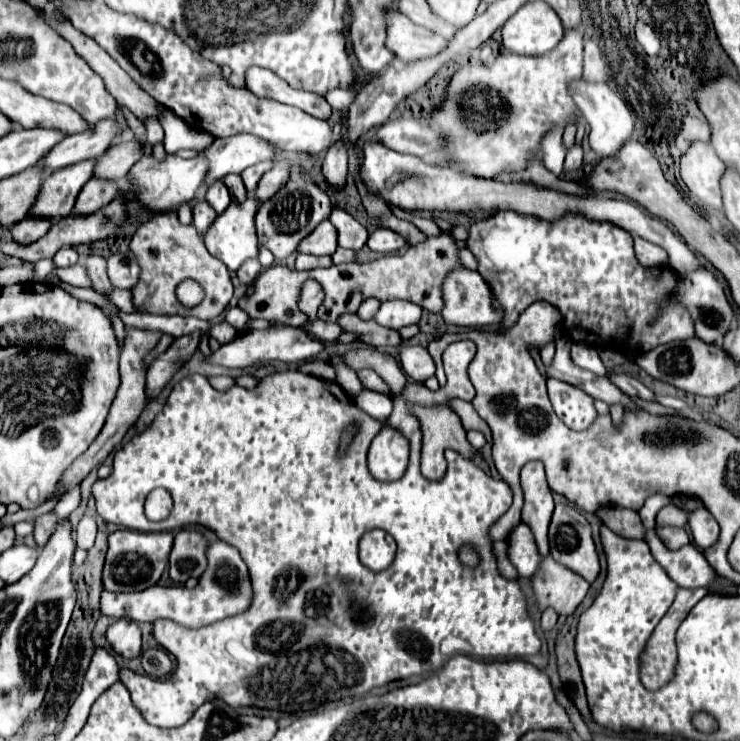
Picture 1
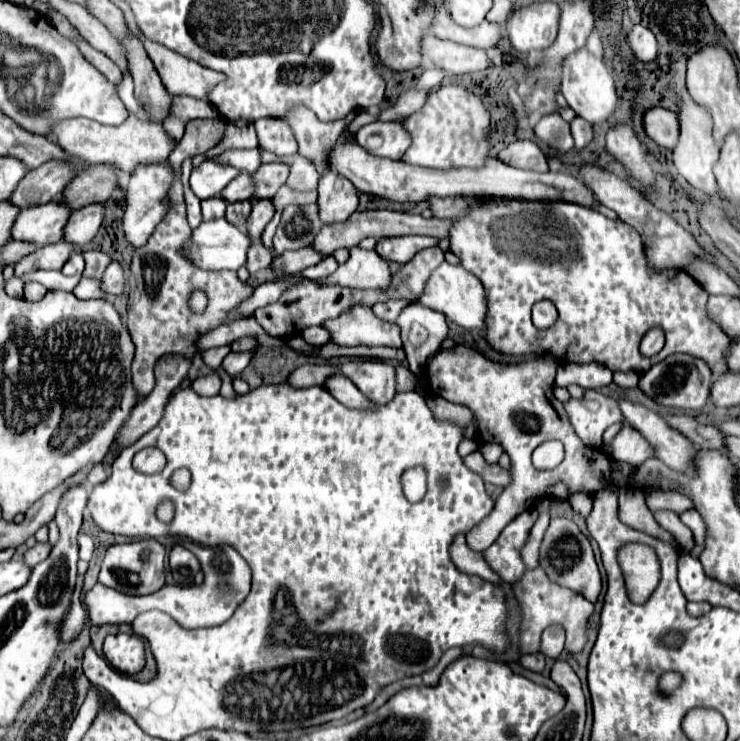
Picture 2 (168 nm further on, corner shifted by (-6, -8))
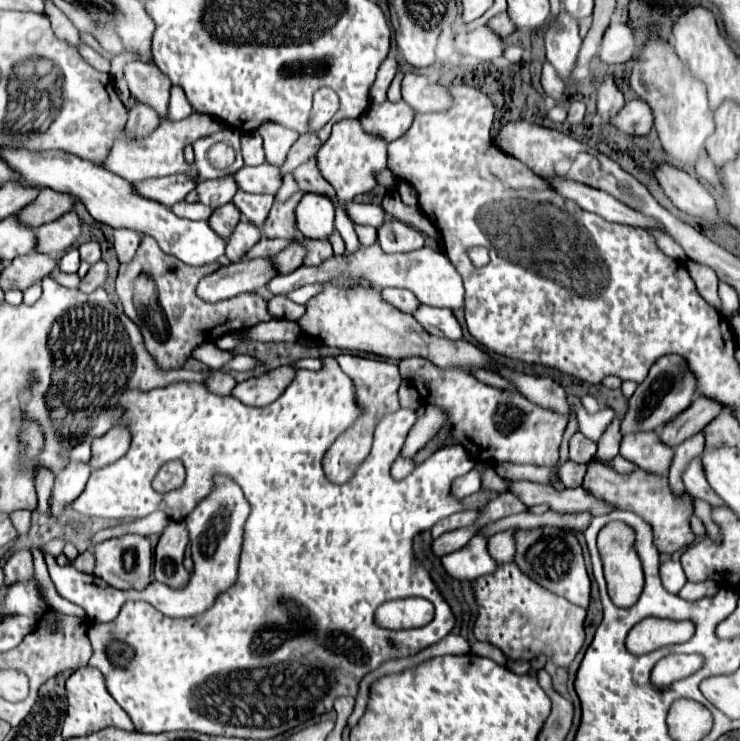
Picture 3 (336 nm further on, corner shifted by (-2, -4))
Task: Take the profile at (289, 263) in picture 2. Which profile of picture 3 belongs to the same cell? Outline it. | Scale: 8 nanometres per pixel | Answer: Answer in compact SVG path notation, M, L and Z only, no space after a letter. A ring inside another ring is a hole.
M261 257L251 261L241 259L239 263L231 263L203 277L197 285L197 295L203 301L215 303L245 291L259 291L277 275L279 275L279 269L273 257Z

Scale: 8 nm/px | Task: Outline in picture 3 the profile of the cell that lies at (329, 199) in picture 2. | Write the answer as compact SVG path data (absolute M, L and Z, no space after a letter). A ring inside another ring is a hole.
M305 193L295 209L299 231L309 239L327 239L333 233L335 203L321 193Z

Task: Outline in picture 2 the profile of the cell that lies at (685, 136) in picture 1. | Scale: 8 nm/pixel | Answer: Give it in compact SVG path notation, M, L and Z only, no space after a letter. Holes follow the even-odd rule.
M651 107L643 113L643 129L647 137L667 149L673 149L679 139L679 123L673 115L673 111L667 111L663 107Z

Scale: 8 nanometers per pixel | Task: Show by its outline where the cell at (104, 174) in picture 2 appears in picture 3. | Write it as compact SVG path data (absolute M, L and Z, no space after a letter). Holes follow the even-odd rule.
M41 189L39 197L27 207L19 211L19 217L25 225L31 225L33 229L37 229L43 223L55 221L59 215L65 215L73 209L75 197L69 193L59 193L55 189Z

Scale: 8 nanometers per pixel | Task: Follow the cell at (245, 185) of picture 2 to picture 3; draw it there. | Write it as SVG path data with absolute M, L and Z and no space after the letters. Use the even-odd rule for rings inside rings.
M269 163L257 167L241 167L237 173L233 173L233 179L237 183L237 189L245 193L277 193L277 189L281 187L279 167L273 167Z

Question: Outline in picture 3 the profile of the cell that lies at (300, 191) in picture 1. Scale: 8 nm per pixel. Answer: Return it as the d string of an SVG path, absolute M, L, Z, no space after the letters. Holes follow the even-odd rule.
M301 193L293 195L285 203L279 203L279 201L273 203L273 209L267 221L263 223L263 233L269 239L295 239L299 235L299 229L295 225L295 207L299 199L301 199Z

